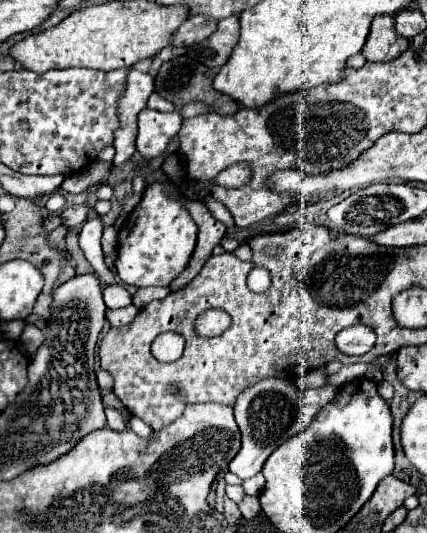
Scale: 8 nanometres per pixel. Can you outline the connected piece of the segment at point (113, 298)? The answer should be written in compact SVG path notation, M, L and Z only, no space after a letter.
M114 285L114 287L104 289L104 301L106 301L108 309L120 309L120 307L130 305L132 297L126 289L116 289L116 285Z

